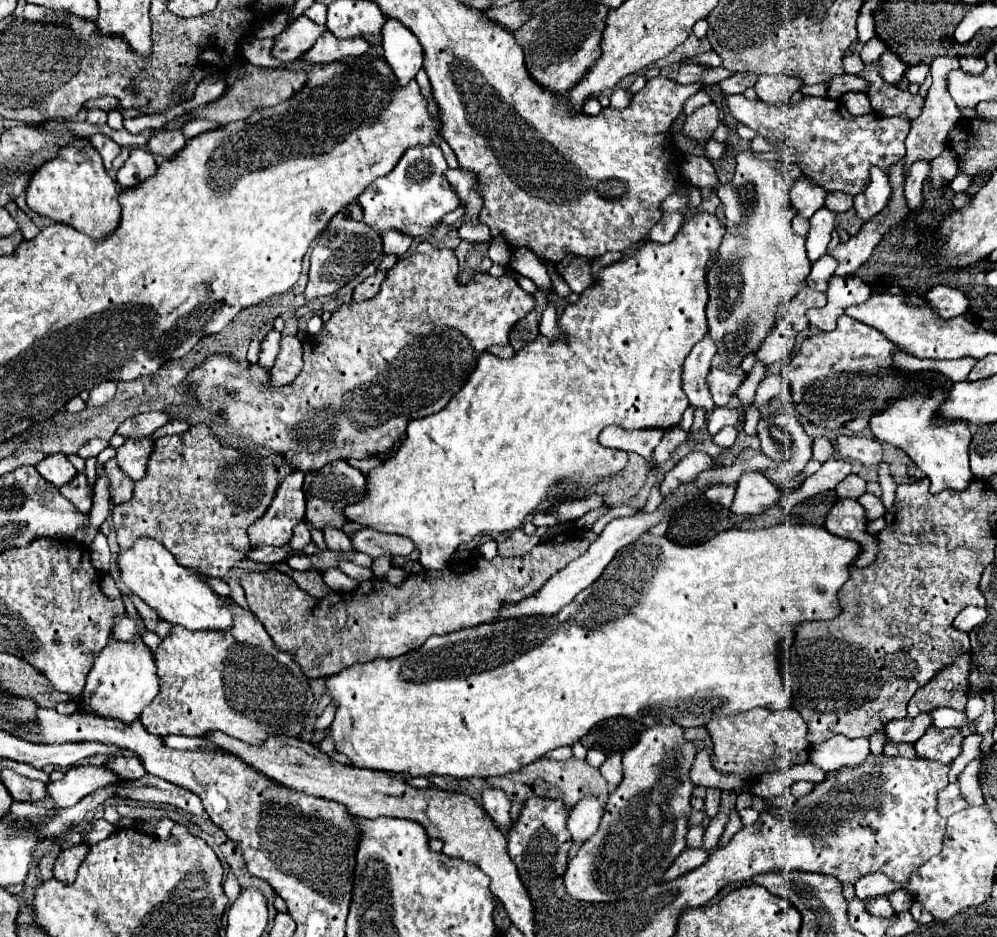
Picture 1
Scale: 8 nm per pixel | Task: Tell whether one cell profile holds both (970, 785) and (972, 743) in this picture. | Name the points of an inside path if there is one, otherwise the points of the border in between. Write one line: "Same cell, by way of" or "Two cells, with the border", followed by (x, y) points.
Two cells, with the border (958, 781), (960, 773), (963, 773), (963, 770), (967, 767), (967, 764), (969, 764), (969, 762), (972, 762), (974, 759), (981, 757)

